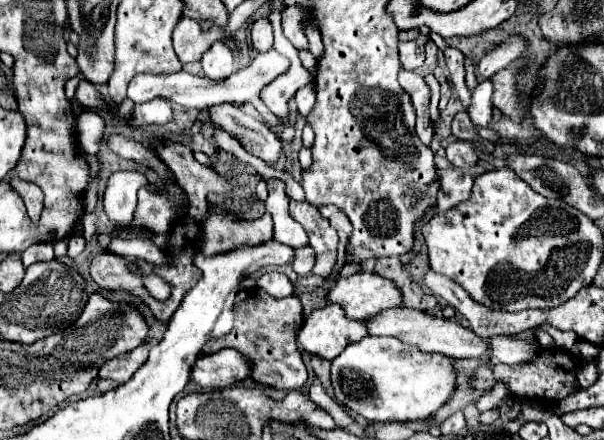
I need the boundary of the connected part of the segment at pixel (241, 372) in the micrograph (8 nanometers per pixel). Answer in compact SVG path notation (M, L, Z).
M220 349L212 355L200 355L192 367L192 379L202 387L232 387L248 379L252 363L236 349Z

